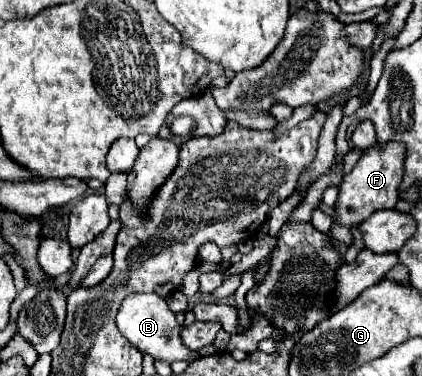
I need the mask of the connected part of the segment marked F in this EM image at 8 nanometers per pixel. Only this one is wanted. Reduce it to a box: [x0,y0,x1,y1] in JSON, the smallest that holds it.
[336,143,406,227]

